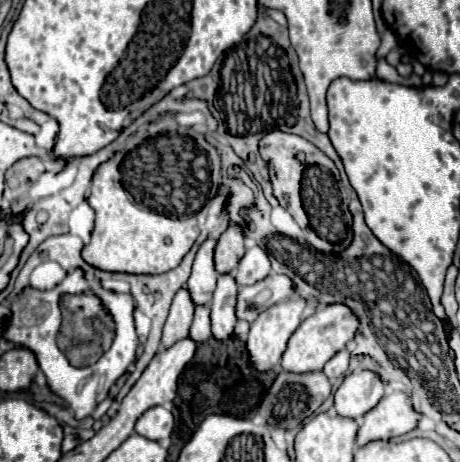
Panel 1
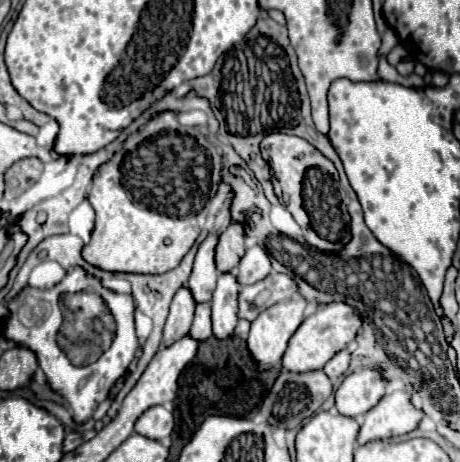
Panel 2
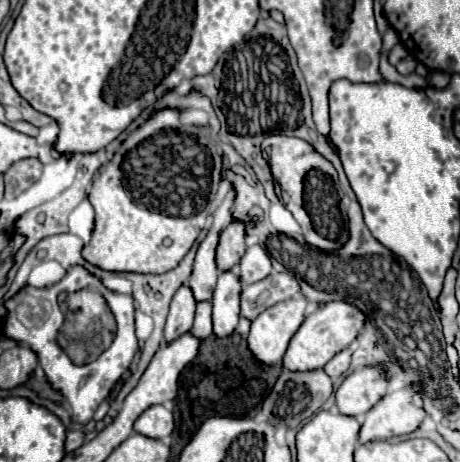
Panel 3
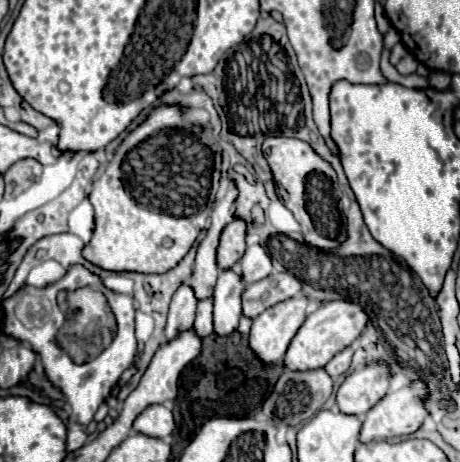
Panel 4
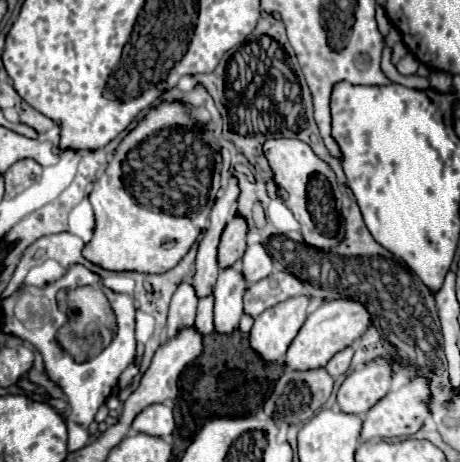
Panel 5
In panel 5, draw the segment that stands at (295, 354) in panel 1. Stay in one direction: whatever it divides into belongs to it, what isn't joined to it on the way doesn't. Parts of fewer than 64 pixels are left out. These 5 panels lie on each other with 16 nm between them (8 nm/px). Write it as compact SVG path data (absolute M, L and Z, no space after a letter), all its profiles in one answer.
M348 298L326 300L316 312L308 316L298 336L292 340L286 354L286 366L290 366L292 370L312 370L326 366L334 354L338 354L346 346L352 346L352 342L356 342L368 330L370 320L372 316L368 308L356 300L348 300Z

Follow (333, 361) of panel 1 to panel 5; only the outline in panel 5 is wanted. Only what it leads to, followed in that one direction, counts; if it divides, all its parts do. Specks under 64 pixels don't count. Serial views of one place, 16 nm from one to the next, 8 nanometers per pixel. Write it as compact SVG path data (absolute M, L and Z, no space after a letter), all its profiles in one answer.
M348 346L348 348L344 348L344 350L340 350L340 352L338 352L338 354L336 354L328 364L326 364L328 374L330 374L332 378L338 378L340 374L348 372L352 356L354 356L354 352L352 352L352 348L350 348L350 346Z

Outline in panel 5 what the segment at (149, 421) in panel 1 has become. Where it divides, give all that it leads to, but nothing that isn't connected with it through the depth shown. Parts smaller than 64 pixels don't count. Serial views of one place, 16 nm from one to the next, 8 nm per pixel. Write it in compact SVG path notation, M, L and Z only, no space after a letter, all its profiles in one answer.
M150 404L136 414L132 428L150 436L170 436L174 430L174 414L164 404Z

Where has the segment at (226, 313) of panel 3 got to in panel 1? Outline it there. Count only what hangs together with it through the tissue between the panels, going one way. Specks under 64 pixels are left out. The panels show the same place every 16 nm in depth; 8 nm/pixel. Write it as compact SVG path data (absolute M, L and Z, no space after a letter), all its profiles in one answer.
M220 274L218 286L210 304L210 318L212 318L212 334L218 340L226 340L232 336L234 326L238 322L236 318L236 294L238 284L232 274Z

